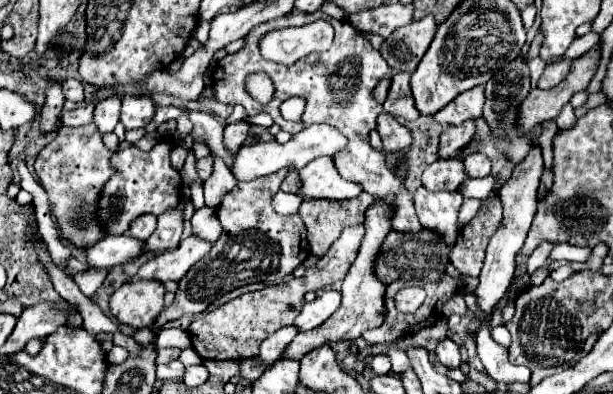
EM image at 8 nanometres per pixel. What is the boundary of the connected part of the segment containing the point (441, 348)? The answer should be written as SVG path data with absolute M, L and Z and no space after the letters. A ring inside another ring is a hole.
M450 337L442 339L442 341L436 345L434 353L436 353L438 361L440 361L444 367L448 367L448 369L460 367L460 353L458 353L458 345L456 345Z

